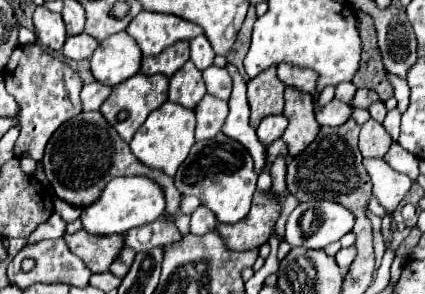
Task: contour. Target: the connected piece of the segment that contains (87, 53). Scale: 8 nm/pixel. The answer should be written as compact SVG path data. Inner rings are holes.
M78 34L78 36L70 36L62 48L62 54L66 58L72 58L72 60L84 60L84 58L90 58L92 52L96 50L98 42L88 36L88 34Z

